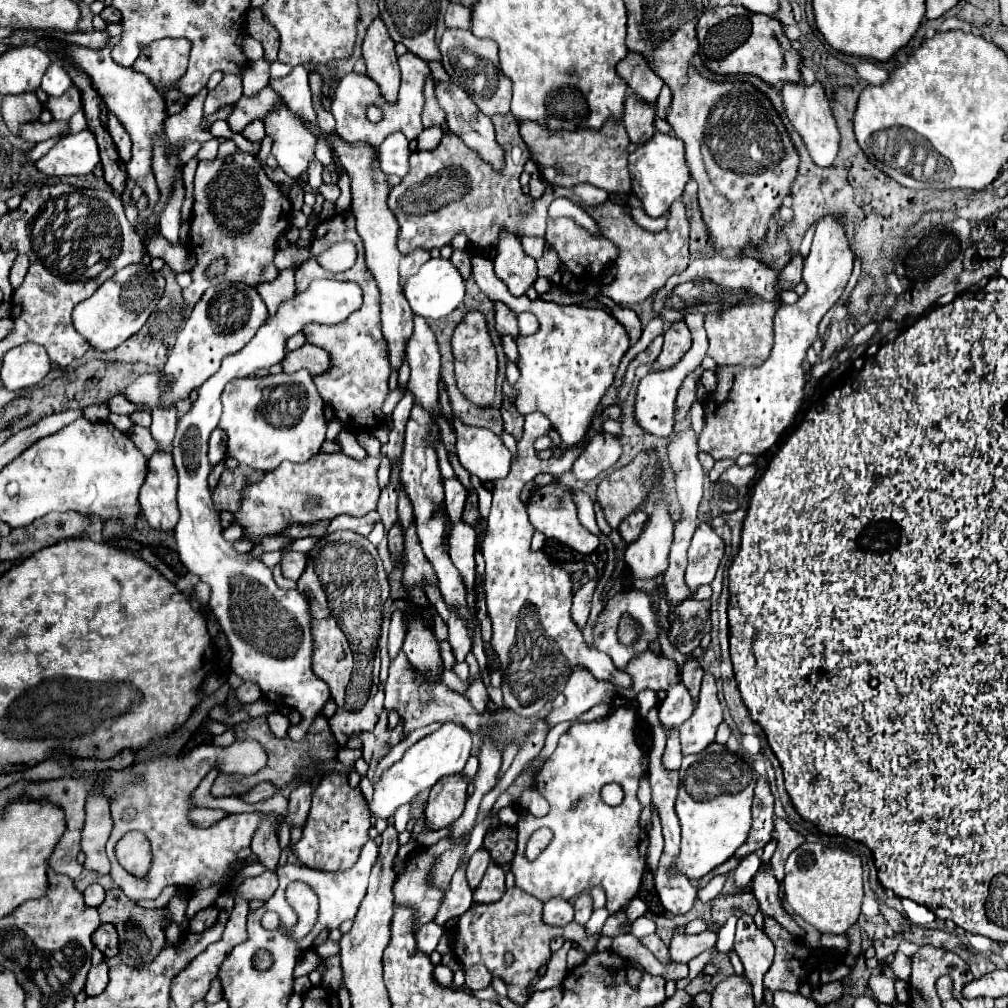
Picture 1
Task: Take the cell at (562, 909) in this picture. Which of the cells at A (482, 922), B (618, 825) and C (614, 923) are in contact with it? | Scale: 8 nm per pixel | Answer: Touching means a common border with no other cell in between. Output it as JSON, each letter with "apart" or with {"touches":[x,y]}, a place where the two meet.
{"A":{"touches":[548,923]},"B":{"touches":[558,897]},"C":"apart"}

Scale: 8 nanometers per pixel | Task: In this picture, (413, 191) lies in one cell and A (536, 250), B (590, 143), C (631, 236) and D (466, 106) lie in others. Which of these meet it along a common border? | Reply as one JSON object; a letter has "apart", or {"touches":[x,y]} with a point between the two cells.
{"A":{"touches":[531,235]},"B":{"touches":[578,185]},"C":{"touches":[597,207]},"D":{"touches":[477,155]}}

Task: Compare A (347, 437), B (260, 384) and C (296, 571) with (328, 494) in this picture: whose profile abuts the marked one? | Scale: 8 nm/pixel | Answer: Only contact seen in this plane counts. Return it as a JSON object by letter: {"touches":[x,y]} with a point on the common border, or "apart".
{"A":{"touches":[353,456]},"B":{"touches":[292,462]},"C":"apart"}

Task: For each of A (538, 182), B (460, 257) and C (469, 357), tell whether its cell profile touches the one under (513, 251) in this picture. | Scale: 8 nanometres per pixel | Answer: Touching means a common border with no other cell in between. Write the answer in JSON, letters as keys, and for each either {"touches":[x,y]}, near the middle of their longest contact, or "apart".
{"A":"apart","B":"apart","C":"apart"}

